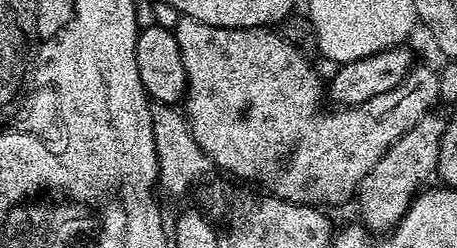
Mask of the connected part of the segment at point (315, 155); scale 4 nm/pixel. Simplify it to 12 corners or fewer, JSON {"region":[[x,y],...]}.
{"region":[[179,18],[184,116],[215,168],[355,198],[435,110],[438,71],[322,111],[270,27]]}

